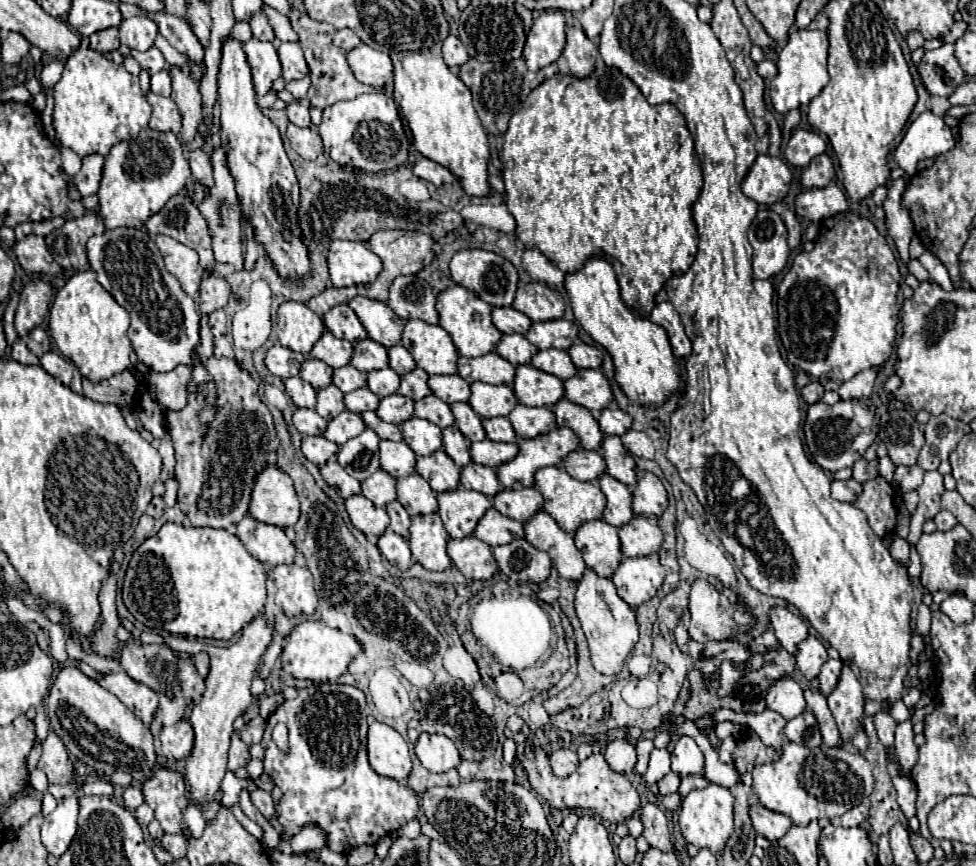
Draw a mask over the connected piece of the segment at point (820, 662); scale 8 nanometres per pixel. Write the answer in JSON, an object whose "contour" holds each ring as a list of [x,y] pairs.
{"contour":[[[809,635],[807,641],[799,643],[799,647],[797,647],[795,661],[797,661],[797,667],[799,667],[799,671],[803,673],[803,677],[805,677],[807,681],[811,681],[811,679],[815,679],[815,677],[819,675],[819,671],[821,671],[821,667],[825,665],[827,659],[829,659],[829,657],[827,657],[825,647],[823,647],[821,641],[819,641],[817,637],[813,637],[813,635]]]}

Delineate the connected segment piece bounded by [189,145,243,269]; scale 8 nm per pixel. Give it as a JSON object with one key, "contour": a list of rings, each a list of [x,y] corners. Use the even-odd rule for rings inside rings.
{"contour":[[[217,145],[211,153],[211,165],[213,165],[213,187],[205,187],[199,181],[193,181],[189,187],[189,195],[193,205],[199,209],[203,219],[207,221],[209,233],[211,233],[211,247],[217,263],[229,263],[235,269],[243,269],[243,241],[241,241],[241,211],[233,209],[229,203],[239,203],[239,197],[235,193],[235,179],[229,173],[227,167],[227,147]]]}

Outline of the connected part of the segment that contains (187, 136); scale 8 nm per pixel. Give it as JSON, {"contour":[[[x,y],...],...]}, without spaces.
{"contour":[[[177,67],[171,69],[173,79],[173,93],[171,99],[177,103],[181,115],[183,115],[183,127],[179,133],[179,139],[183,143],[191,143],[195,135],[199,133],[199,125],[203,119],[203,107],[201,107],[201,95],[199,85],[193,81],[193,77]]]}

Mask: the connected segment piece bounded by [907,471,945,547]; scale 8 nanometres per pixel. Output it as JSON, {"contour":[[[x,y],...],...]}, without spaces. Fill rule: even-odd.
{"contour":[[[939,471],[925,473],[923,485],[917,491],[919,491],[919,505],[917,505],[915,513],[911,515],[911,531],[907,537],[907,543],[913,547],[917,545],[919,537],[923,535],[923,523],[927,519],[933,519],[939,513],[939,501],[945,491],[943,475]]]}

